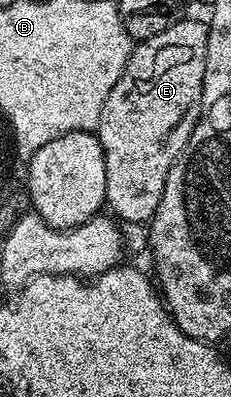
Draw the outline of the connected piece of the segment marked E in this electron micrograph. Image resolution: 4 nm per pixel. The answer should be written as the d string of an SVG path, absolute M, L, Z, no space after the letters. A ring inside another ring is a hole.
M176 18L165 30L161 33L157 33L157 37L149 37L148 39L136 42L131 56L129 57L129 61L125 65L125 69L117 81L117 85L113 85L113 89L105 101L105 109L101 109L97 134L99 137L99 144L103 147L103 156L105 157L106 206L108 208L112 207L112 209L116 211L114 214L118 216L124 224L126 224L125 222L143 223L143 225L150 224L152 217L155 216L157 205L161 201L161 193L165 193L165 181L167 180L169 169L185 149L185 145L189 141L189 137L197 125L199 114L203 108L203 78L205 77L205 57L207 56L207 29L208 24L204 22L204 20L202 23L199 19Z

